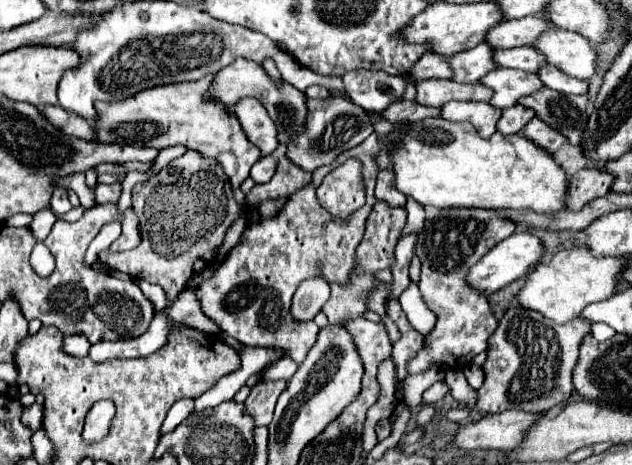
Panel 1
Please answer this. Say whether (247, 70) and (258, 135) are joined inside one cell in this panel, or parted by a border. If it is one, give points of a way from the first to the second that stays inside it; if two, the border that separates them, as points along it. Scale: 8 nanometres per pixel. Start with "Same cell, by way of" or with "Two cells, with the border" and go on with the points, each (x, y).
Two cells, with the border (231, 109), (241, 99), (259, 99), (276, 125), (277, 139), (280, 147)

